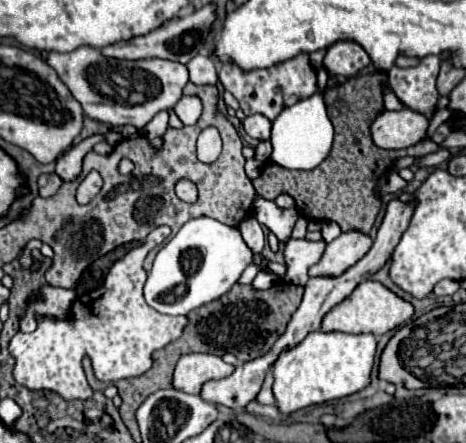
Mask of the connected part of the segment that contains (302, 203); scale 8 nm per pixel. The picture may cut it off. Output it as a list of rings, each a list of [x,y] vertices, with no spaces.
[[[372,73],[372,75],[352,77],[346,83],[328,89],[324,99],[328,107],[328,117],[336,131],[330,155],[312,171],[290,171],[284,167],[270,165],[270,171],[276,171],[272,177],[268,177],[264,171],[258,179],[254,179],[254,189],[258,191],[258,195],[266,199],[276,199],[280,193],[288,193],[290,197],[294,197],[296,207],[304,217],[314,221],[334,221],[340,225],[344,233],[362,231],[368,235],[380,211],[380,199],[374,195],[374,185],[376,179],[386,173],[384,165],[380,165],[378,169],[378,159],[390,159],[392,165],[396,157],[404,157],[404,155],[424,157],[432,151],[438,151],[438,143],[432,141],[430,133],[428,133],[428,143],[418,143],[414,147],[398,149],[398,151],[384,151],[372,143],[370,123],[384,109],[382,81],[386,79],[388,79],[386,73]]]

